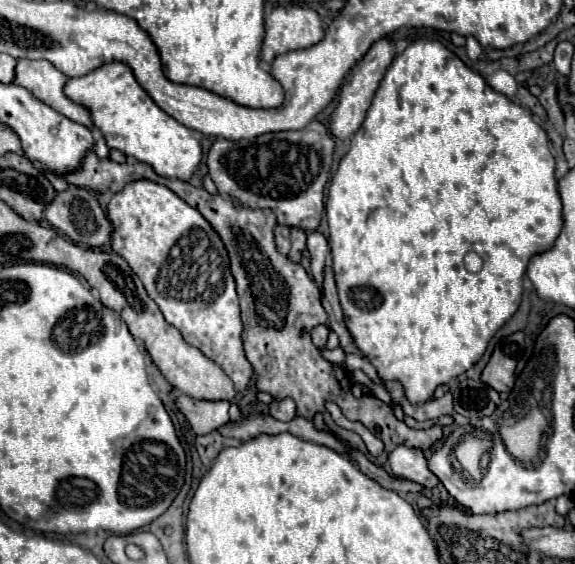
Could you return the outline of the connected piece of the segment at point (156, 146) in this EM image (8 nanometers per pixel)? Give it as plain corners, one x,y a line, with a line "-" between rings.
107,63
79,79
69,79
63,91
71,101
91,111
93,125
103,133
107,147
151,165
163,177
189,181
195,173
201,161
199,139
195,139
191,129
155,105
125,63

